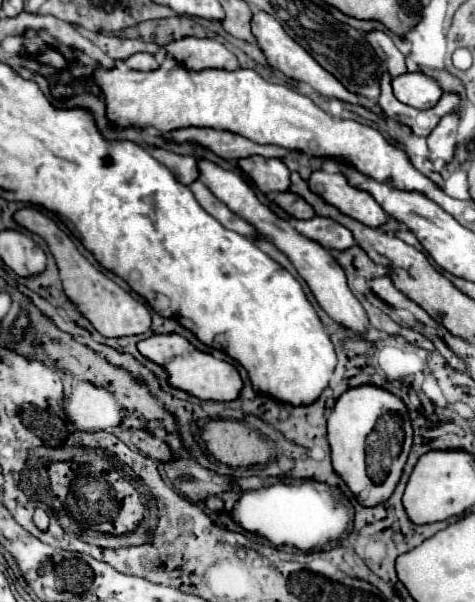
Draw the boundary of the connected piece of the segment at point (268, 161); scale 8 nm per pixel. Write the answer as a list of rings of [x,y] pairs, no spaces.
[[[249,156],[239,160],[239,168],[255,182],[263,194],[285,192],[289,188],[289,168],[279,158]]]

